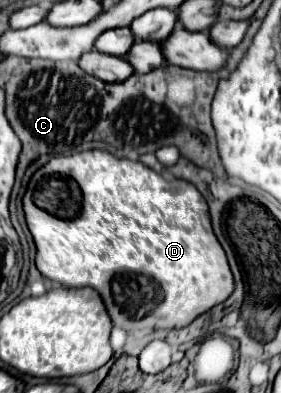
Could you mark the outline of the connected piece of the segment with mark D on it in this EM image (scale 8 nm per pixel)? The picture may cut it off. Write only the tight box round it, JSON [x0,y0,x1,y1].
[23,150,233,330]

